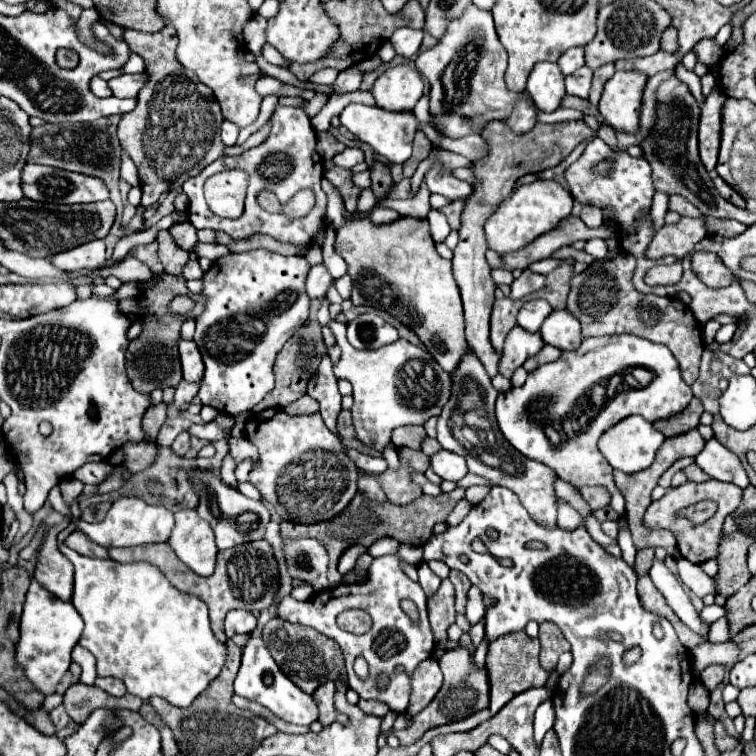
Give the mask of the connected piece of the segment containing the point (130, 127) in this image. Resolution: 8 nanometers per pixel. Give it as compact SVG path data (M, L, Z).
M166 26L154 34L124 30L124 40L132 52L142 56L148 80L136 98L136 108L122 116L118 138L138 166L142 206L148 208L158 202L160 194L180 190L188 178L198 176L210 162L224 154L226 146L220 140L222 112L210 88L194 82L198 80L196 74L176 60L174 48L178 38L174 28Z

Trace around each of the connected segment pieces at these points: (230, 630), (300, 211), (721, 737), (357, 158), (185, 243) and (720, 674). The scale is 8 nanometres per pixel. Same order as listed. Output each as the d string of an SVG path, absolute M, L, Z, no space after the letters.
M230 610L226 616L226 636L234 634L250 634L256 628L256 616L250 610Z
M302 190L300 194L296 194L296 218L306 216L306 212L310 212L312 206L314 206L314 194L310 190Z
M716 720L716 724L714 724L714 736L716 736L716 746L718 746L718 750L720 752L724 752L724 750L734 750L738 744L740 744L740 740L738 738L732 738L732 736L728 736L726 732L724 732L724 726Z
M346 148L344 152L340 152L332 158L332 162L342 168L352 168L354 164L358 164L362 160L364 160L364 152L360 148Z
M190 222L174 224L174 226L170 228L170 234L172 234L172 238L180 244L180 248L184 248L184 250L190 250L190 248L198 242L198 238L196 238L196 228L194 228Z
M712 664L712 666L708 666L708 668L704 668L704 670L700 672L702 684L706 686L708 692L712 692L718 684L722 684L722 680L724 680L724 672L726 672L726 668L724 668L722 664Z

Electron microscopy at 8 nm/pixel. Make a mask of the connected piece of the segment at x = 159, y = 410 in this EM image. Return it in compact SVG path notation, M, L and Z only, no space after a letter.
M158 404L158 406L146 410L142 428L144 428L144 432L148 434L148 438L150 438L152 442L156 442L158 430L160 430L160 426L164 424L164 420L166 420L166 404Z

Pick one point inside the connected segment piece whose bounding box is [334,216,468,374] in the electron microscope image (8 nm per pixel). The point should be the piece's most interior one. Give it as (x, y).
(395, 267)

